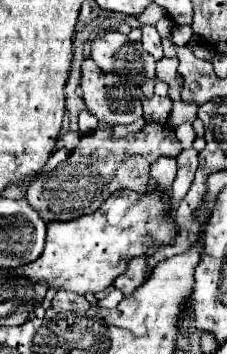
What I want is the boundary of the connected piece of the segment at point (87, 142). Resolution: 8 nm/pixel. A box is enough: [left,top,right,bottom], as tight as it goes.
[25,123,181,221]

